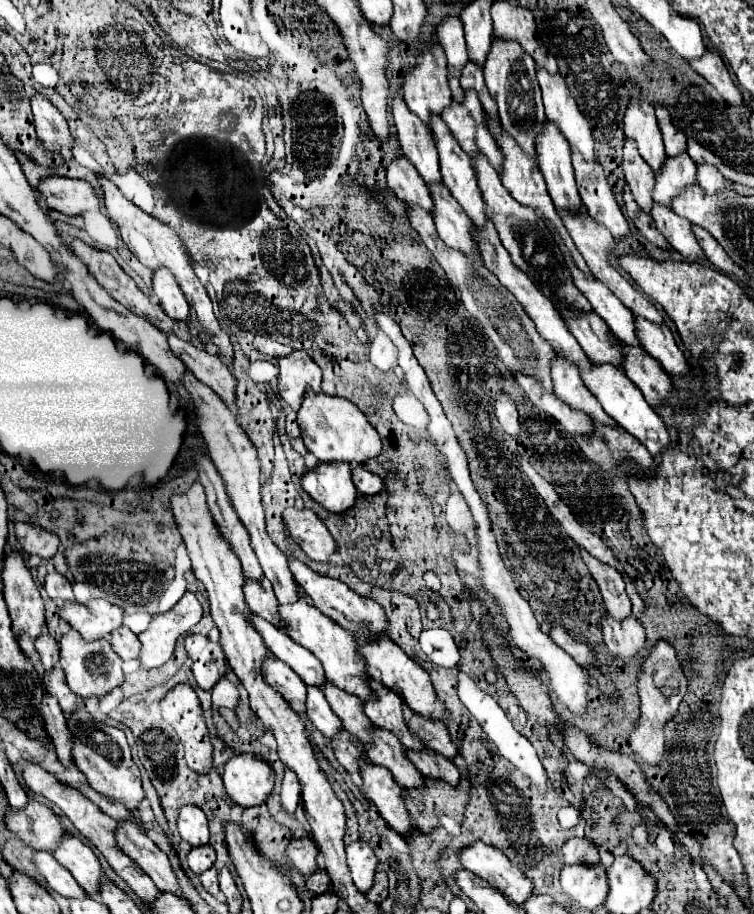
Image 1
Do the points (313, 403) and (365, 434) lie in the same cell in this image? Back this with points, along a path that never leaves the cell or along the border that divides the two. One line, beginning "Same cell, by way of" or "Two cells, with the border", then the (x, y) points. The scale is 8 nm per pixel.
Same cell, by way of (340, 425)

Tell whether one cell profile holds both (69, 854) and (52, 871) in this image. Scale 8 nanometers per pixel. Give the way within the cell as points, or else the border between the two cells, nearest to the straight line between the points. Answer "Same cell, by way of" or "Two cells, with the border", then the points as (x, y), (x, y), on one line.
Two cells, with the border (51, 852), (52, 856), (62, 866), (65, 866), (66, 870), (74, 876), (76, 882), (86, 890), (88, 897)

